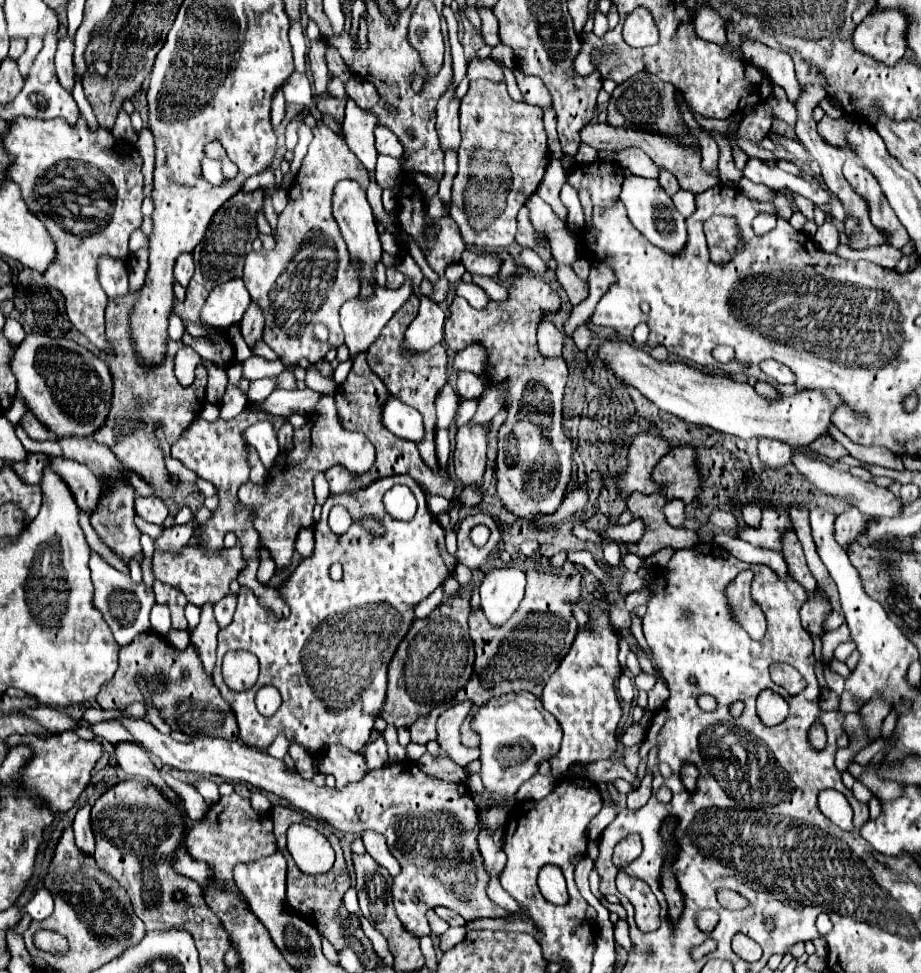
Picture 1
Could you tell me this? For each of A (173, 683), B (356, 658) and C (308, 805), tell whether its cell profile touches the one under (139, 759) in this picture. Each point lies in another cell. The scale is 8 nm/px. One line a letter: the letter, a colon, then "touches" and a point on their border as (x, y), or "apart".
A: apart
B: apart
C: touches (146, 749)

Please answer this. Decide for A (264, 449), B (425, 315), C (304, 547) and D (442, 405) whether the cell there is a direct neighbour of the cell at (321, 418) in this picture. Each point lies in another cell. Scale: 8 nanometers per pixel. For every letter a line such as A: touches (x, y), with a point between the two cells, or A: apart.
A: touches (272, 461)
B: apart
C: touches (298, 533)
D: apart

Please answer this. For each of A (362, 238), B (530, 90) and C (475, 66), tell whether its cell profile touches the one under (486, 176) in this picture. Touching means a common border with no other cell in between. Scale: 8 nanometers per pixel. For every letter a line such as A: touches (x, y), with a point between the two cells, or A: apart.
A: apart
B: touches (533, 104)
C: touches (487, 79)

